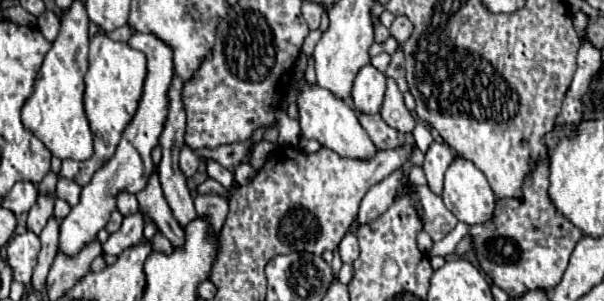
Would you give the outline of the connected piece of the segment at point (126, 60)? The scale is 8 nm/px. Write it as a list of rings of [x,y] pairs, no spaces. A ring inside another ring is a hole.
[[[96,35],[90,41],[90,69],[86,73],[86,93],[84,93],[84,107],[86,117],[94,135],[94,155],[86,161],[62,161],[62,177],[78,183],[84,187],[90,183],[90,177],[96,169],[100,169],[116,151],[118,141],[132,121],[138,101],[142,97],[146,77],[146,57],[140,51],[126,47],[126,43],[116,43],[106,35]]]

